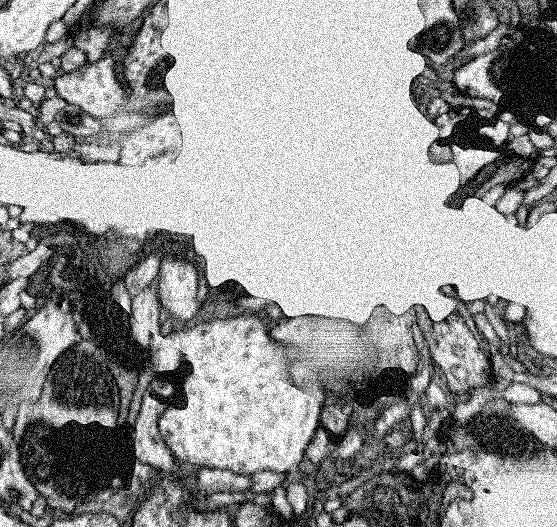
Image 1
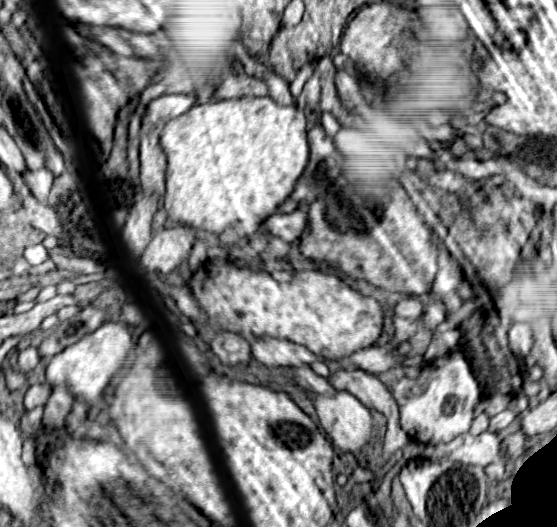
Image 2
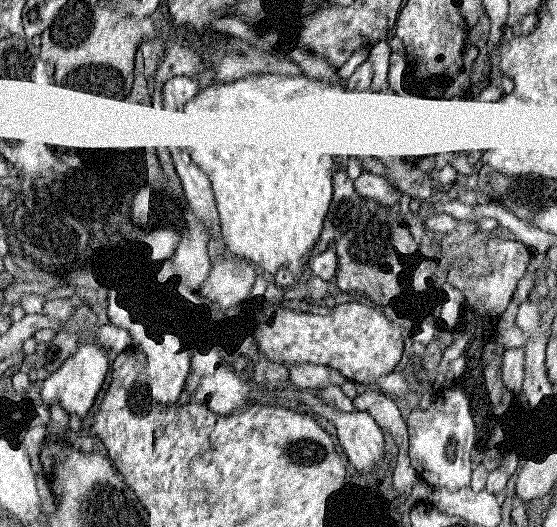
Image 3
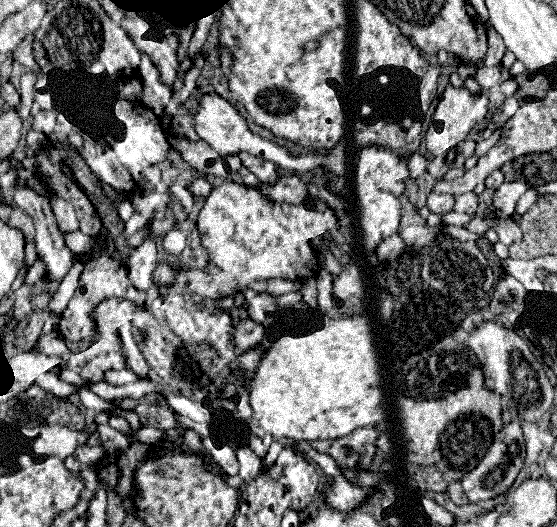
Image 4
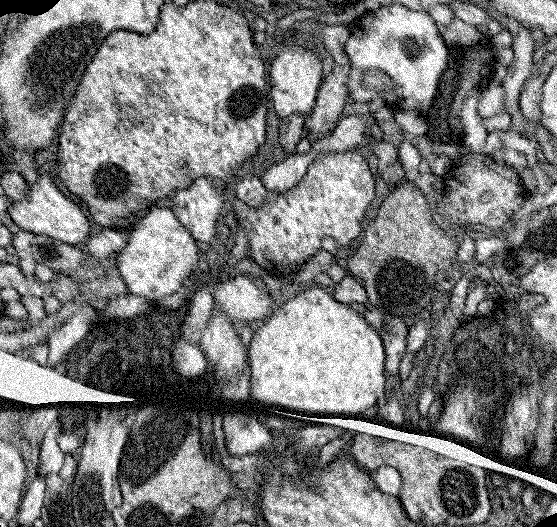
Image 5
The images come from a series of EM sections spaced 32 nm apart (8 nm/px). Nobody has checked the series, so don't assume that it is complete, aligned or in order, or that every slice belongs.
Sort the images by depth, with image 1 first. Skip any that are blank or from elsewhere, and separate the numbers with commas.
1, 5, 2, 3, 4

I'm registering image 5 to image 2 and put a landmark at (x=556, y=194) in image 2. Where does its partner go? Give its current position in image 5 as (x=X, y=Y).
(x=546, y=200)

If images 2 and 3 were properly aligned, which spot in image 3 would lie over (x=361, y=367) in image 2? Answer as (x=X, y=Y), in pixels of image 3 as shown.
(x=383, y=390)

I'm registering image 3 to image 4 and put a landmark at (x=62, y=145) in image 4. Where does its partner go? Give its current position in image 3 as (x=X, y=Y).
(x=487, y=453)

